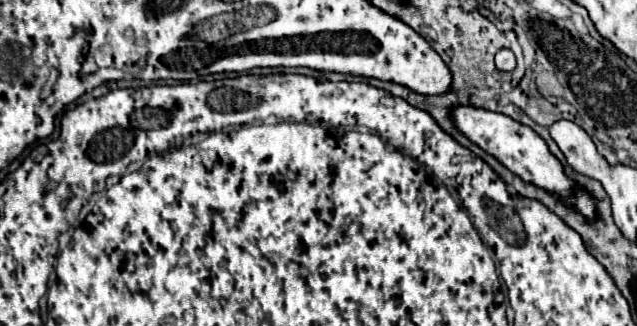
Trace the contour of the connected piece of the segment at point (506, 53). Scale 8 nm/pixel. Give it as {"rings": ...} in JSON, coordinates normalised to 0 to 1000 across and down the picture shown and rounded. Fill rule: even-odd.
{"rings":[[[796,147],[783,153],[780,172],[777,172],[777,202],[780,202],[783,215],[790,215],[790,221],[805,215],[805,209],[808,209],[808,166],[805,166],[802,153],[796,153]]]}

